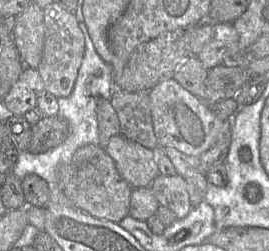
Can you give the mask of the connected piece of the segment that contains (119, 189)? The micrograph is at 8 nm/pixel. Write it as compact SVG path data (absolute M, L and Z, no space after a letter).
M106 152L88 162L71 161L60 165L52 186L57 186L75 207L96 218L119 223L129 214L133 188L122 178L114 160Z

